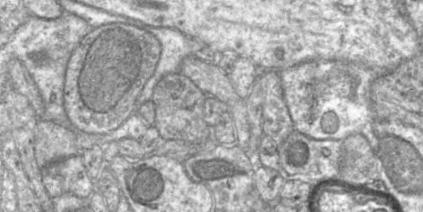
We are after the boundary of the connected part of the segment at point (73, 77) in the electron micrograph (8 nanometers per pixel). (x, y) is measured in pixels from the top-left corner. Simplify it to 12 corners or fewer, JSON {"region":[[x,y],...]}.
{"region":[[94,28],[72,52],[64,109],[107,134],[137,110],[161,44]]}

